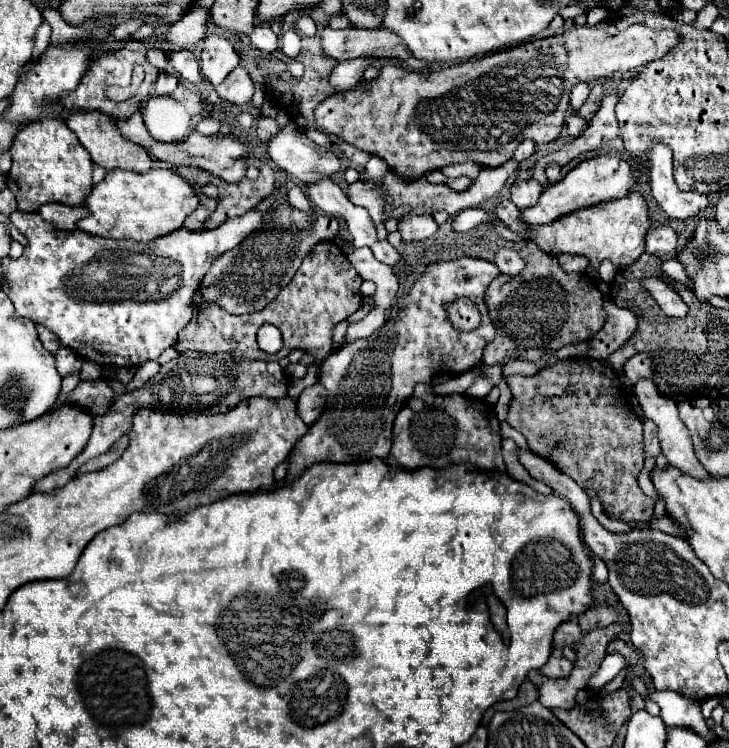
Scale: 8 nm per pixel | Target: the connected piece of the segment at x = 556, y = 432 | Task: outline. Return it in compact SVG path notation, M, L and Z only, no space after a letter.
M560 359L538 375L516 375L508 385L514 395L508 423L528 439L534 453L550 459L582 489L596 491L606 513L628 523L650 521L656 501L646 497L636 481L644 465L642 421L624 399L620 379L606 361Z

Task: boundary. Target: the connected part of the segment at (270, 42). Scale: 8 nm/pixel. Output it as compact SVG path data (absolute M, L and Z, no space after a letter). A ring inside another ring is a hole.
M264 23L254 25L252 31L248 33L248 37L250 37L250 43L252 43L254 47L258 47L260 51L264 51L264 53L272 53L272 51L278 49L278 37L276 37L276 35L272 33L272 29L270 29L268 25L264 25Z

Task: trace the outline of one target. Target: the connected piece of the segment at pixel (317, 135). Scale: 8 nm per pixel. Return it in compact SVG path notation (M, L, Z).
M308 130L306 131L306 135L310 140L315 142L318 147L324 147L324 149L330 149L330 147L332 147L330 137L320 130Z

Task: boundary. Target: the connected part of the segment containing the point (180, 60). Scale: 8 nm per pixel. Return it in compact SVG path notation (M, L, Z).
M174 51L174 53L170 53L168 61L182 75L182 79L186 79L194 87L202 89L204 83L202 83L202 77L198 73L198 61L196 61L192 51Z

